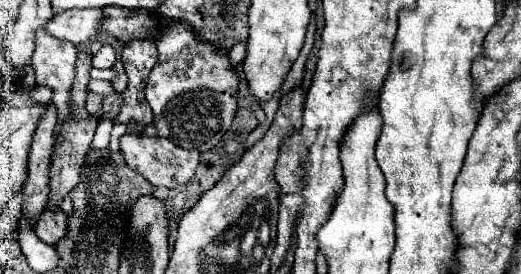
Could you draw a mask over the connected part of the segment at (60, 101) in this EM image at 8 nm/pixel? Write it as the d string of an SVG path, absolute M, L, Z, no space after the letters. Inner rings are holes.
M44 28L36 30L36 50L32 68L36 72L36 84L52 88L54 96L52 102L58 108L58 126L56 136L60 130L62 120L70 110L70 88L76 74L76 46L66 40L56 40L46 34Z

